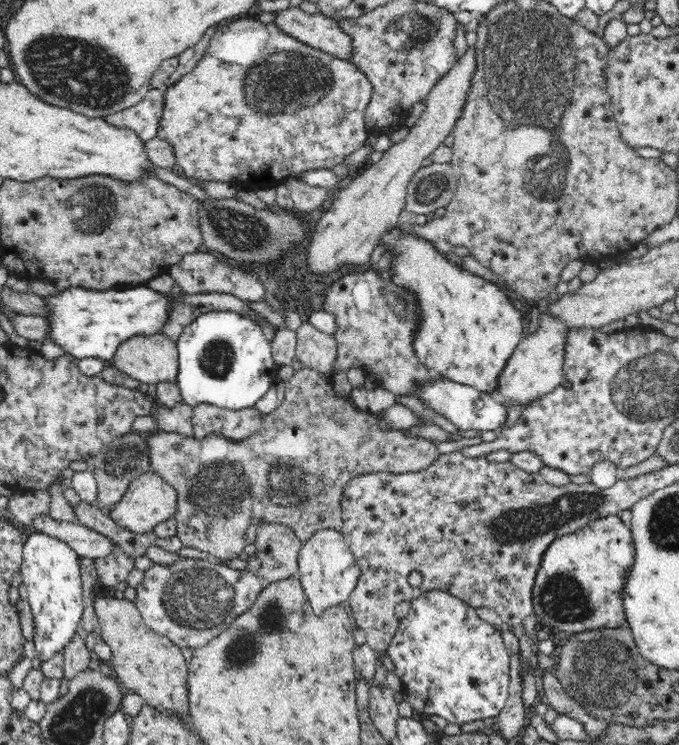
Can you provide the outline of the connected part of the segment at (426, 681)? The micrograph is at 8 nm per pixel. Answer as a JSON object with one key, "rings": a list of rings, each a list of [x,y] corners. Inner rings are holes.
{"rings":[[[433,590],[412,599],[408,615],[399,619],[398,628],[384,652],[394,663],[394,673],[402,682],[406,700],[423,720],[440,717],[458,725],[485,721],[501,714],[509,697],[510,654],[501,631],[482,621],[475,608],[446,592]]]}

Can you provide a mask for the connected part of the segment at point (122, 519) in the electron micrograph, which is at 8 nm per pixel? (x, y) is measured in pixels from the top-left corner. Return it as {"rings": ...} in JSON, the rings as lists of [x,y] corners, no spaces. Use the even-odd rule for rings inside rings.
{"rings":[[[152,470],[135,478],[129,484],[124,496],[122,496],[116,505],[108,508],[106,514],[121,527],[131,530],[134,533],[144,534],[153,532],[157,524],[174,517],[176,510],[176,489]]]}

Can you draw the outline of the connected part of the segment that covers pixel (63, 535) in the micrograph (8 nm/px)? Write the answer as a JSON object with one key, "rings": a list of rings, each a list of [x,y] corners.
{"rings":[[[38,516],[34,519],[33,526],[40,533],[64,541],[84,558],[102,558],[110,554],[114,543],[106,535],[94,529],[82,524],[56,521],[52,517]]]}

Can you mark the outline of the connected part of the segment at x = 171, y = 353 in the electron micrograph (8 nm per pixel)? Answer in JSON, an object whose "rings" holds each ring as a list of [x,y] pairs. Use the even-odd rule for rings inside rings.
{"rings":[[[164,333],[136,334],[120,342],[111,361],[120,371],[144,384],[158,384],[164,381],[176,381],[178,375],[179,357],[175,341],[170,340]]]}

